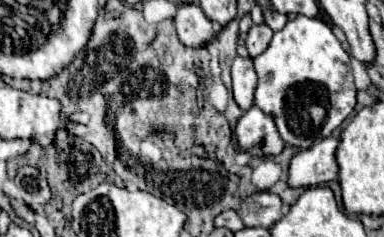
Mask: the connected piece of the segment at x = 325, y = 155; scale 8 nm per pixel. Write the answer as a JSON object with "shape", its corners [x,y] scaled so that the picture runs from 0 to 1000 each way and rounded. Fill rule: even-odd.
{"shape":[[[872,582],[826,591],[810,624],[779,633],[758,658],[747,776],[773,785],[831,785],[878,751],[872,633],[883,599]]]}

